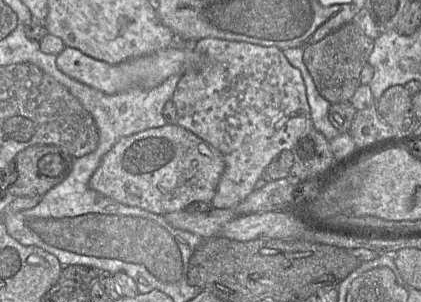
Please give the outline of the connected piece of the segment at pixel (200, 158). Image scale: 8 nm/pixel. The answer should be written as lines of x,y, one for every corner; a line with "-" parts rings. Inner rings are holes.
177,125
147,129
123,137
102,158
89,188
118,203
165,215
195,202
209,202
225,169
222,153
191,131

